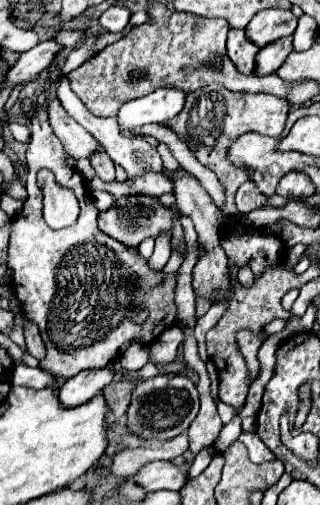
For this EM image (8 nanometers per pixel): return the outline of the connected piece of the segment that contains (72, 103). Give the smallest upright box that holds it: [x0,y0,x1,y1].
[58,75,164,177]

